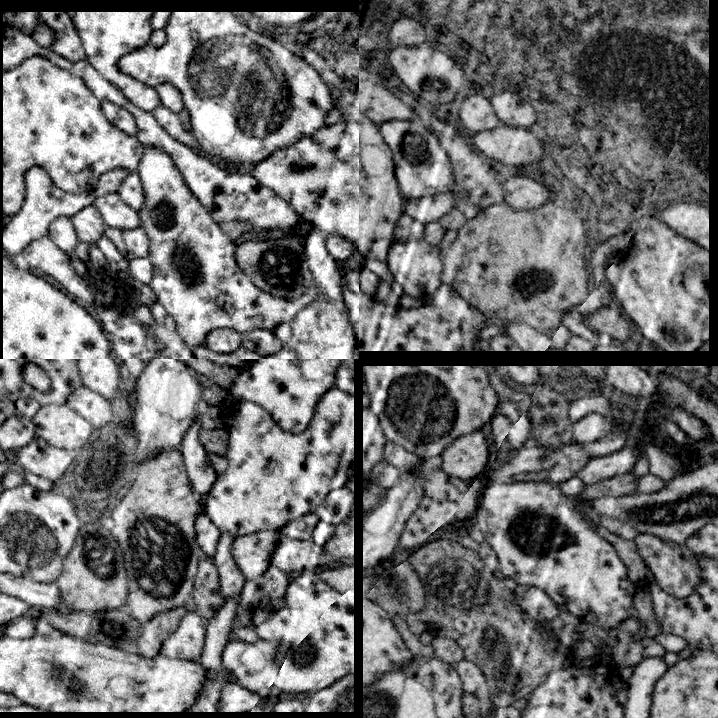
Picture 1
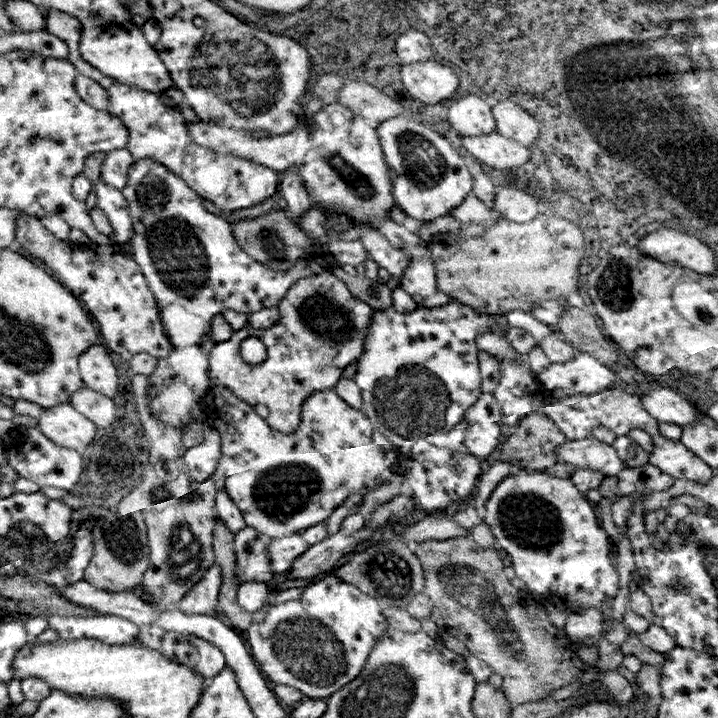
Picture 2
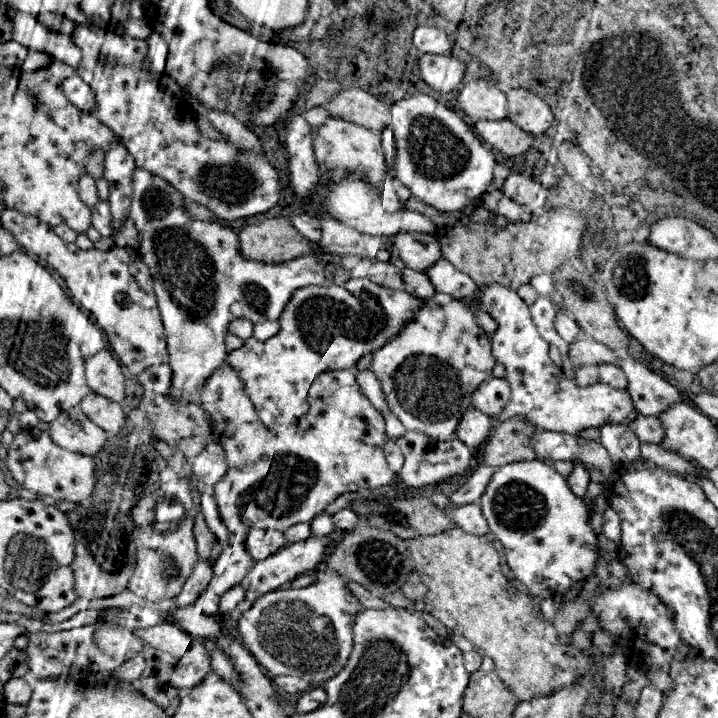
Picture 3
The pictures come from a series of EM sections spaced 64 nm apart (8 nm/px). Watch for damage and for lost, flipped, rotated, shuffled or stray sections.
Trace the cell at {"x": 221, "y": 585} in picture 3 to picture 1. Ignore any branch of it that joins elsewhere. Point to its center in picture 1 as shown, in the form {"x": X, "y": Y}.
{"x": 252, "y": 552}

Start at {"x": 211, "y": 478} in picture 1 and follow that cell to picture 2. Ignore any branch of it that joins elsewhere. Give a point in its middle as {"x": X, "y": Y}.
{"x": 201, "y": 462}

